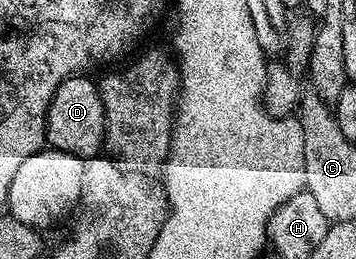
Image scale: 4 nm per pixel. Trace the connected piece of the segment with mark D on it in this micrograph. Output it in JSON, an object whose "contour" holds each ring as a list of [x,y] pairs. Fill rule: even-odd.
{"contour":[[[87,74],[71,75],[58,85],[54,97],[48,106],[48,115],[44,118],[46,139],[55,150],[70,153],[82,160],[95,159],[105,146],[104,106],[100,88],[88,80]]]}

